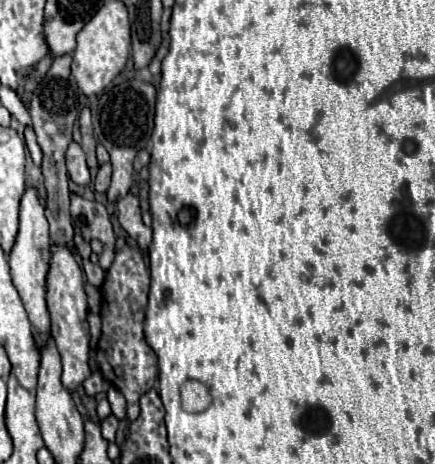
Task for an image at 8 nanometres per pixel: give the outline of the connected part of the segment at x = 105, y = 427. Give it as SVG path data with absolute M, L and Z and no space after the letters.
M115 415L105 417L105 419L103 419L103 423L101 423L103 437L105 437L109 443L113 443L113 441L115 441L115 431L117 431L117 425L119 425L119 421L117 421L117 417L115 417Z

